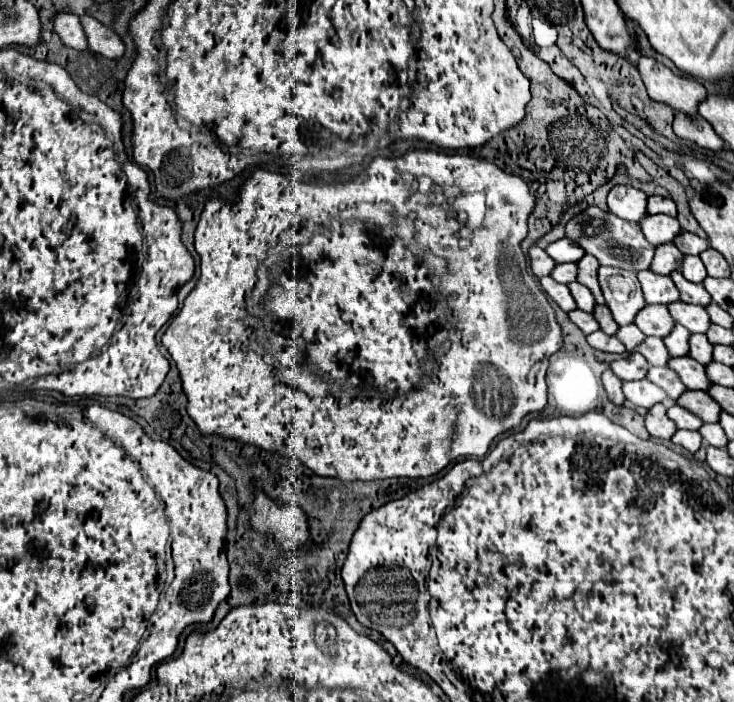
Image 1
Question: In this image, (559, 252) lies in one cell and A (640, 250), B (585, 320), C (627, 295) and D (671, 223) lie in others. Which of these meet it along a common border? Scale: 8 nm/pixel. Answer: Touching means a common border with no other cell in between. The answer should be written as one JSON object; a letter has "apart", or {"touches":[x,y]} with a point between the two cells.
{"A":{"touches":[576,244]},"B":"apart","C":"apart","D":"apart"}

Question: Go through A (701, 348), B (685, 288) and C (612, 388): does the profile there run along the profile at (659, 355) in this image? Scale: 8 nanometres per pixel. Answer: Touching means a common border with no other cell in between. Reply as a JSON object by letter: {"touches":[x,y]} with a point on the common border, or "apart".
{"A":"apart","B":"apart","C":"apart"}

